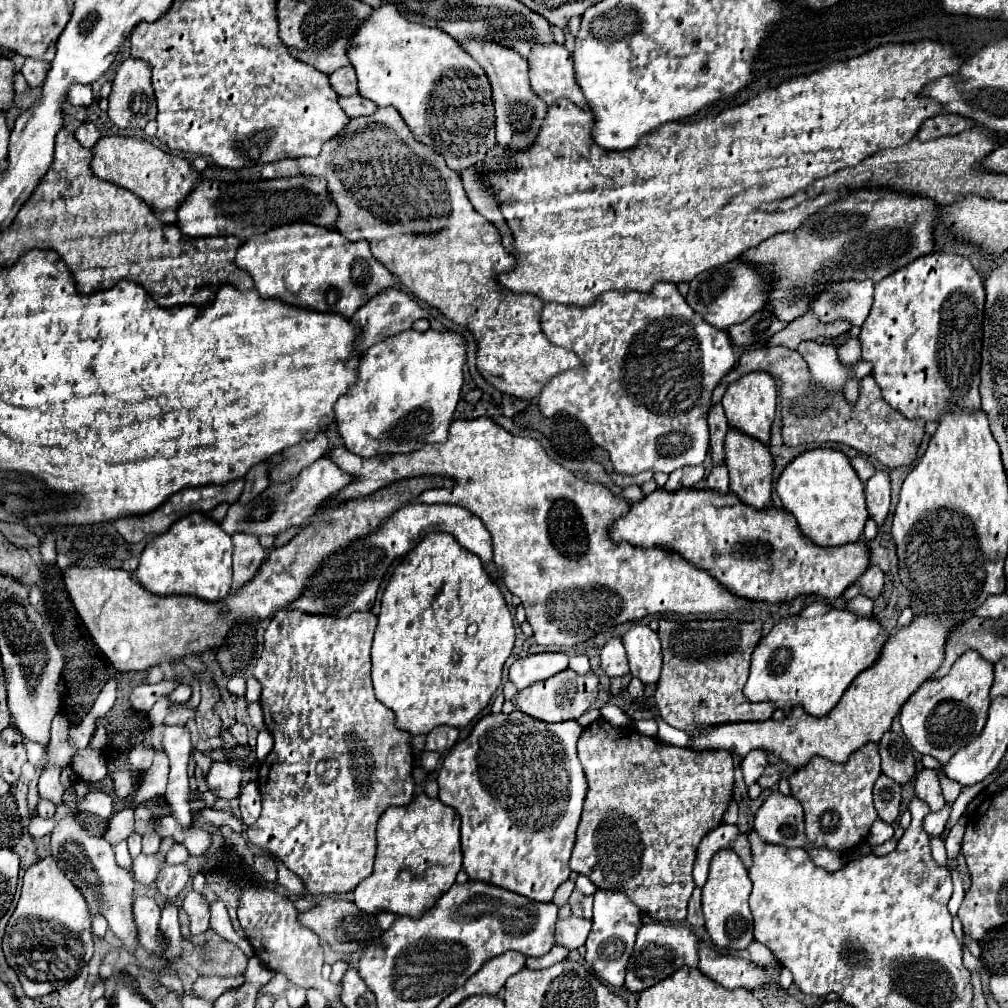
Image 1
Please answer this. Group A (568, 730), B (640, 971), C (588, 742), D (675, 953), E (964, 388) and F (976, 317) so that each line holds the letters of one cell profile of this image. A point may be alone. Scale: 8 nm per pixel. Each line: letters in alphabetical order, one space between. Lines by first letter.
A
B D
C
E F

